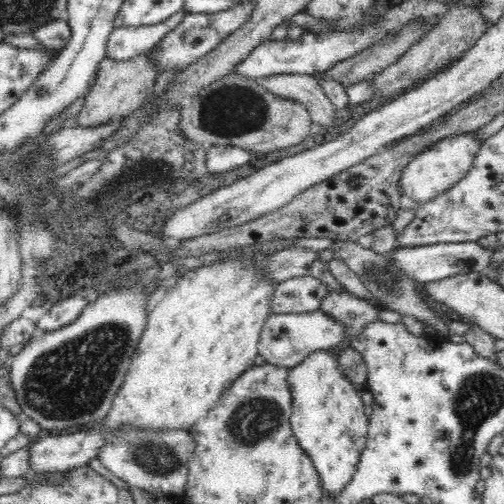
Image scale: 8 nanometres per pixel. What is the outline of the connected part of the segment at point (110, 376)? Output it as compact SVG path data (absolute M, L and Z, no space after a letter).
M128 286L122 290L110 290L90 302L82 314L58 330L37 333L28 340L10 364L10 383L16 391L22 417L35 420L44 432L63 430L69 432L76 426L90 426L95 420L106 418L118 389L126 380L128 367L140 337L146 328L146 302L148 294L142 286Z

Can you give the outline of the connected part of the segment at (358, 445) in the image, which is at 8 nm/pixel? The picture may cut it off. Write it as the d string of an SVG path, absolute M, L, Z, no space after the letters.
M337 350L310 353L300 364L290 368L287 381L293 400L292 432L318 471L321 493L336 499L352 480L369 438L369 418L364 413L360 390L342 375Z

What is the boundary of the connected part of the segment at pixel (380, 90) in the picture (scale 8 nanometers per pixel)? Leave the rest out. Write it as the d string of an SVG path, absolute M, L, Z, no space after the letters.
M460 3L450 7L450 10L442 16L434 28L424 35L422 40L410 48L399 59L390 66L387 66L381 73L375 74L374 89L376 96L396 96L410 84L418 82L430 72L442 70L447 65L456 62L474 43L483 35L483 32L492 26L479 15L478 7L460 6Z

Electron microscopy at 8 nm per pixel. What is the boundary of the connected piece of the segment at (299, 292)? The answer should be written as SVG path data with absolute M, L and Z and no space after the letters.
M304 275L290 277L277 283L270 299L272 314L314 312L326 298L329 286L318 277Z

